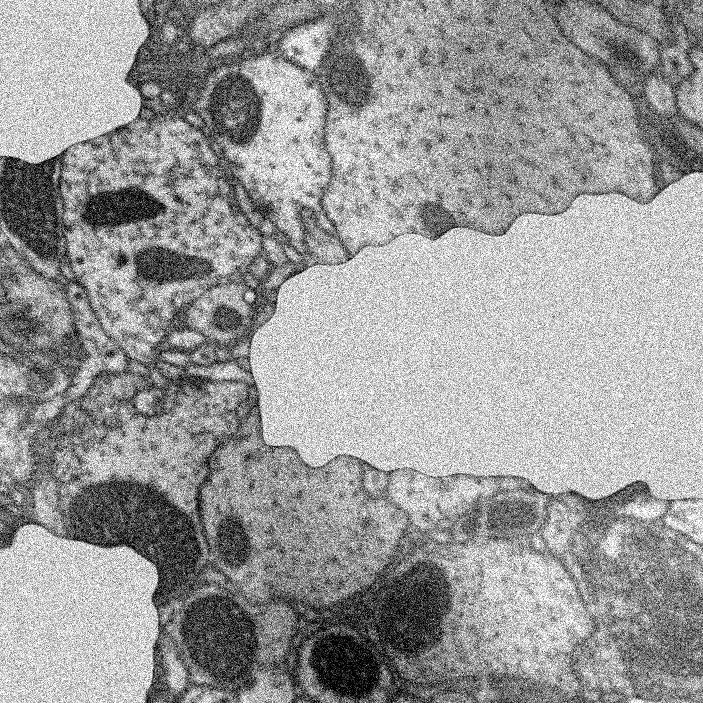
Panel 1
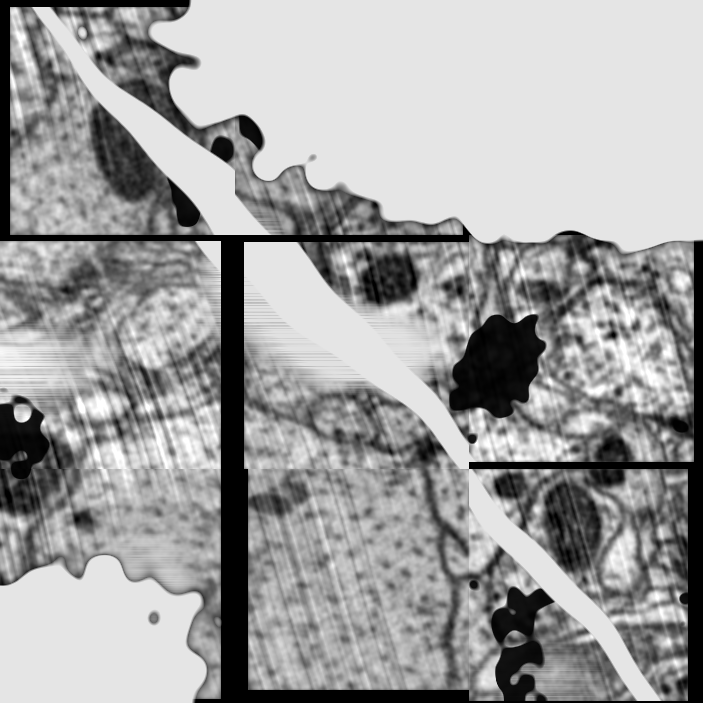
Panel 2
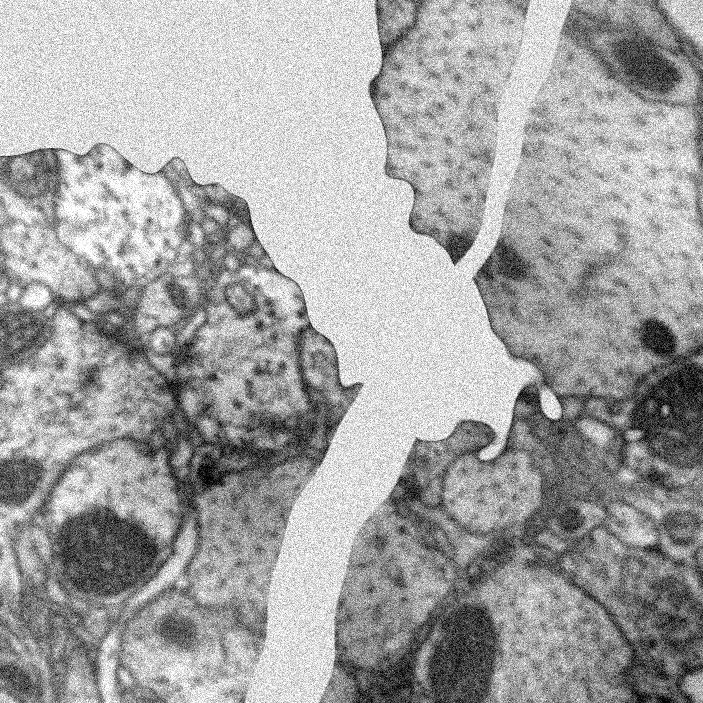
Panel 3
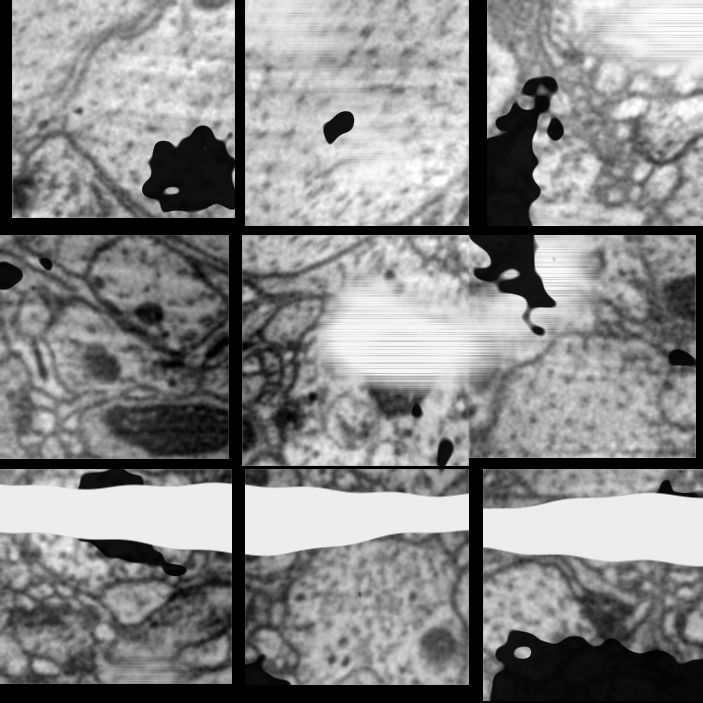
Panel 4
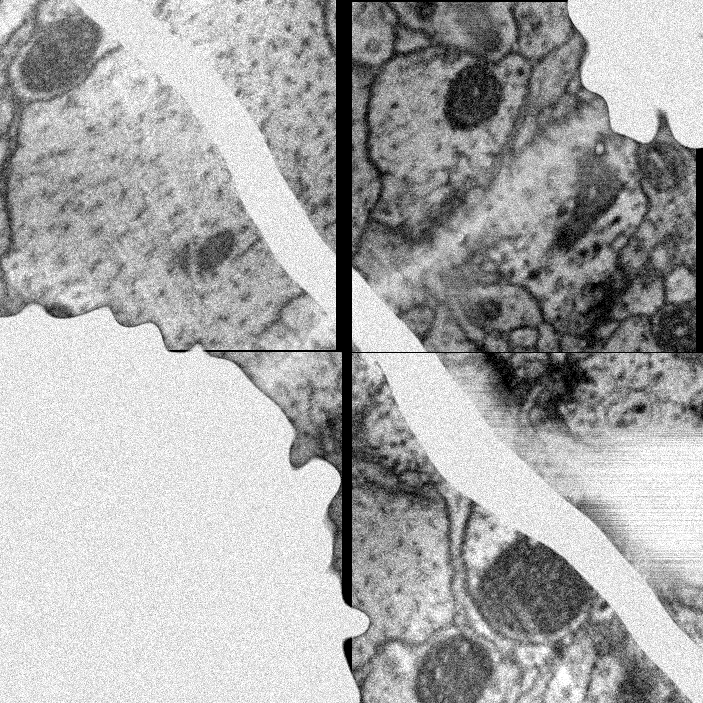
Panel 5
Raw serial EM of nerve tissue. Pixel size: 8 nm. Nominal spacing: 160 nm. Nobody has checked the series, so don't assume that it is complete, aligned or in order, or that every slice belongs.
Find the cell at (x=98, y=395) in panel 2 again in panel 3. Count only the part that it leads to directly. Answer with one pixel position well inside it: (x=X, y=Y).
(x=601, y=434)

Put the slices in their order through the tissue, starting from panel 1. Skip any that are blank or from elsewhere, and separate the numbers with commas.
1, 5, 3, 2, 4

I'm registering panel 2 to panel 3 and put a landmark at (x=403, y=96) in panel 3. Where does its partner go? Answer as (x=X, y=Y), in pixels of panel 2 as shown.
(x=431, y=595)

